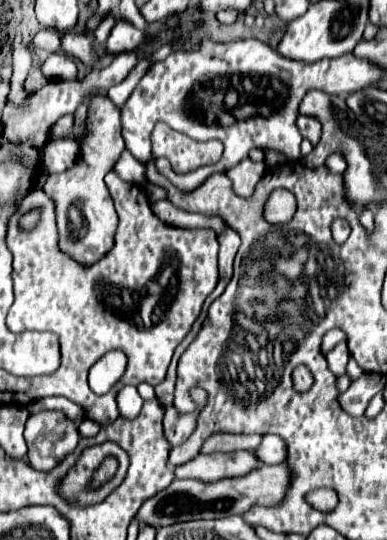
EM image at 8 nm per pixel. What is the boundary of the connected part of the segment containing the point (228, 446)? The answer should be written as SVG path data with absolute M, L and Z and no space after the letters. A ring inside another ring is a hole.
M215 433L205 443L201 453L229 453L239 449L255 449L261 443L261 435L229 435L229 433Z

